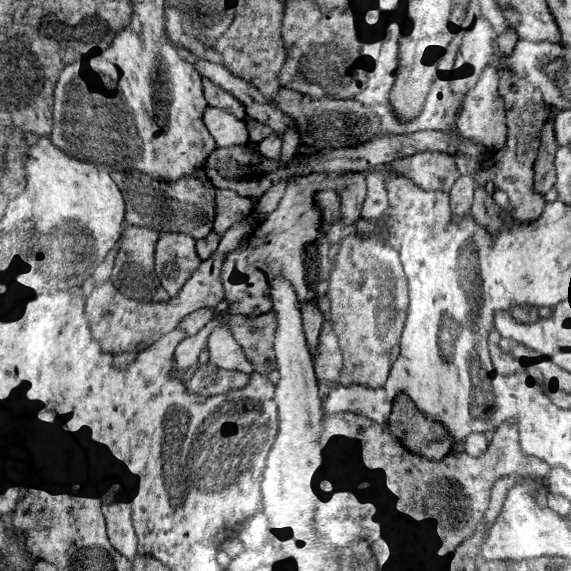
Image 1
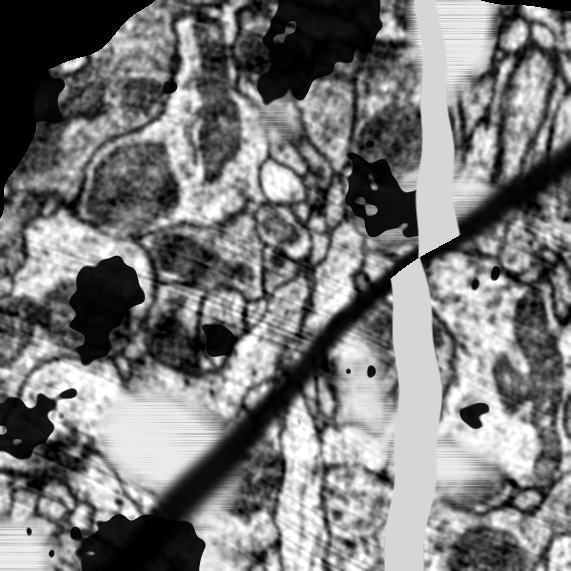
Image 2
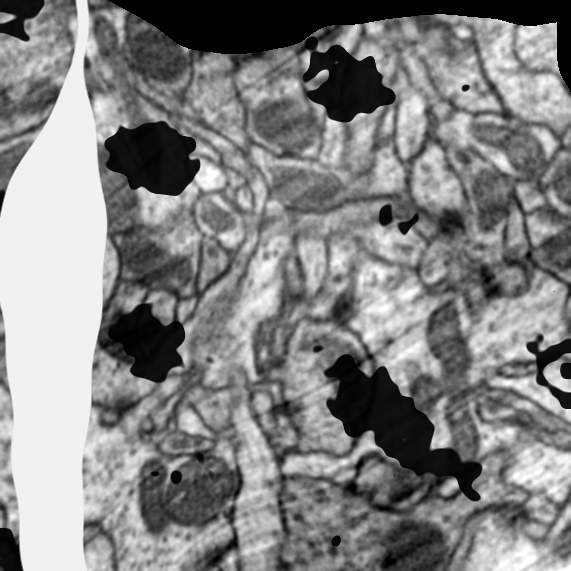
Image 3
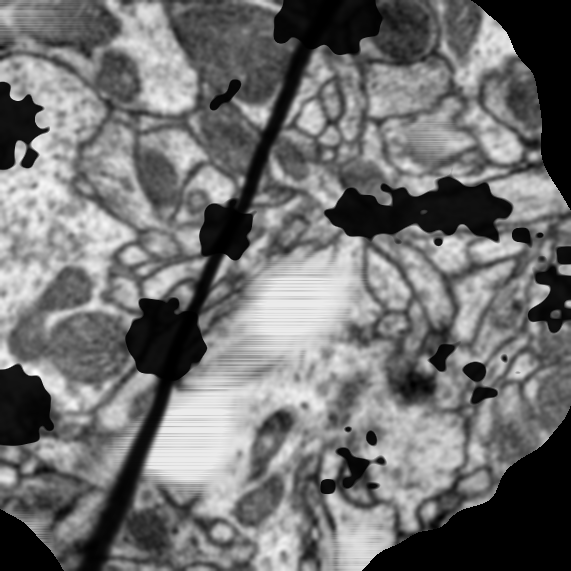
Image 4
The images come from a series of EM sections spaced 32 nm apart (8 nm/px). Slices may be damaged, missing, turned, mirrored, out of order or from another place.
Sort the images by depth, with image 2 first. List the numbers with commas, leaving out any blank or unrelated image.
2, 3, 1, 4

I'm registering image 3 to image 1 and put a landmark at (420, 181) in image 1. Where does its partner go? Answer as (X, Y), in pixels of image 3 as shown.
(383, 252)

